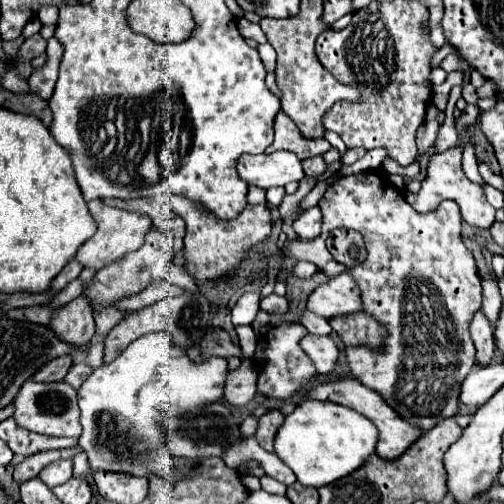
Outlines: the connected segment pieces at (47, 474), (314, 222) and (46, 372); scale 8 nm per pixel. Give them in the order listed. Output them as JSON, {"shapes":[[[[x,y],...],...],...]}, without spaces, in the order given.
{"shapes":[[[[67,459],[67,461],[53,461],[53,463],[49,463],[49,465],[39,473],[39,479],[41,479],[47,487],[61,485],[61,483],[65,483],[67,479],[71,479],[71,465],[73,465],[71,459]]],[[[315,205],[295,219],[293,229],[299,239],[315,239],[321,233],[321,225],[323,225],[323,213],[319,205]]],[[[63,355],[63,357],[49,361],[45,367],[41,367],[41,371],[37,371],[37,375],[33,379],[37,379],[37,381],[63,381],[63,377],[67,375],[67,371],[71,367],[73,367],[73,357]]]]}

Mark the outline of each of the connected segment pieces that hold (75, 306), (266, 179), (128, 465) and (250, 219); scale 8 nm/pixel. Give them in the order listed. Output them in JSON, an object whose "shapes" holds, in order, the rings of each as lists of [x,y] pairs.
{"shapes":[[[[81,293],[67,305],[55,309],[51,315],[51,327],[67,343],[87,347],[95,335],[93,307],[89,303],[89,297],[85,293]]],[[[275,151],[271,155],[241,155],[237,161],[237,173],[247,185],[261,189],[283,187],[291,181],[303,179],[301,161],[291,151]]],[[[149,333],[135,339],[113,363],[95,369],[77,391],[83,425],[79,445],[89,455],[91,467],[143,477],[149,473],[169,475],[175,461],[163,445],[163,419],[219,401],[225,373],[225,357],[193,363],[167,333]]],[[[171,195],[171,209],[185,221],[187,233],[185,233],[183,251],[187,255],[189,265],[193,265],[191,275],[197,281],[201,281],[201,279],[217,279],[221,275],[229,275],[229,271],[237,269],[243,253],[247,249],[251,249],[253,245],[257,245],[259,241],[267,239],[271,235],[271,227],[273,227],[271,209],[267,205],[249,205],[231,221],[219,219],[213,211],[209,211],[201,203],[195,203],[195,201],[185,199],[181,195]]]]}

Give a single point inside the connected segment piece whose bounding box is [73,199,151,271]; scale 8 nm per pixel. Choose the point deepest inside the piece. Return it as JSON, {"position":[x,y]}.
{"position":[118,232]}

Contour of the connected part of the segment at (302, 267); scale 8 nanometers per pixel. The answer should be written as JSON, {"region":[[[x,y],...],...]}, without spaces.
{"region":[[[299,261],[295,267],[293,267],[293,271],[291,271],[291,275],[293,277],[297,277],[297,279],[309,279],[313,273],[317,273],[319,269],[317,269],[317,265],[313,265],[313,263],[309,263],[309,261]]]}

